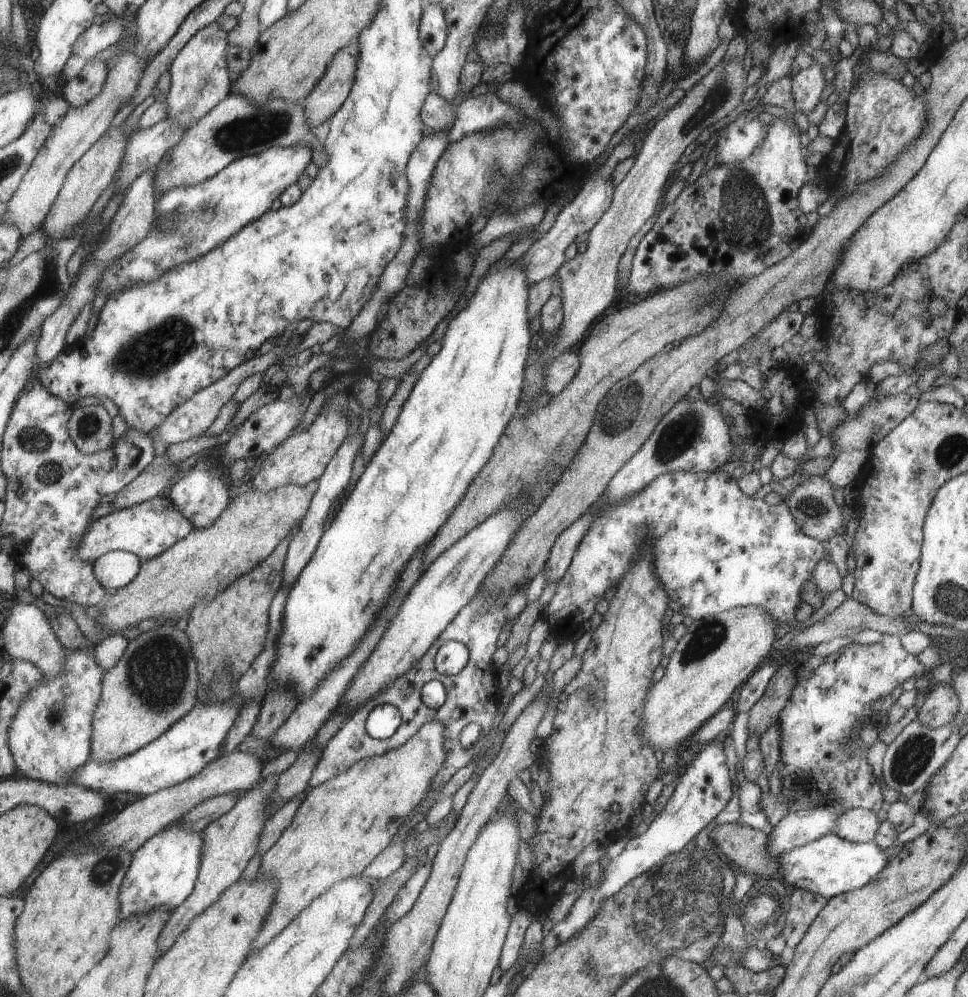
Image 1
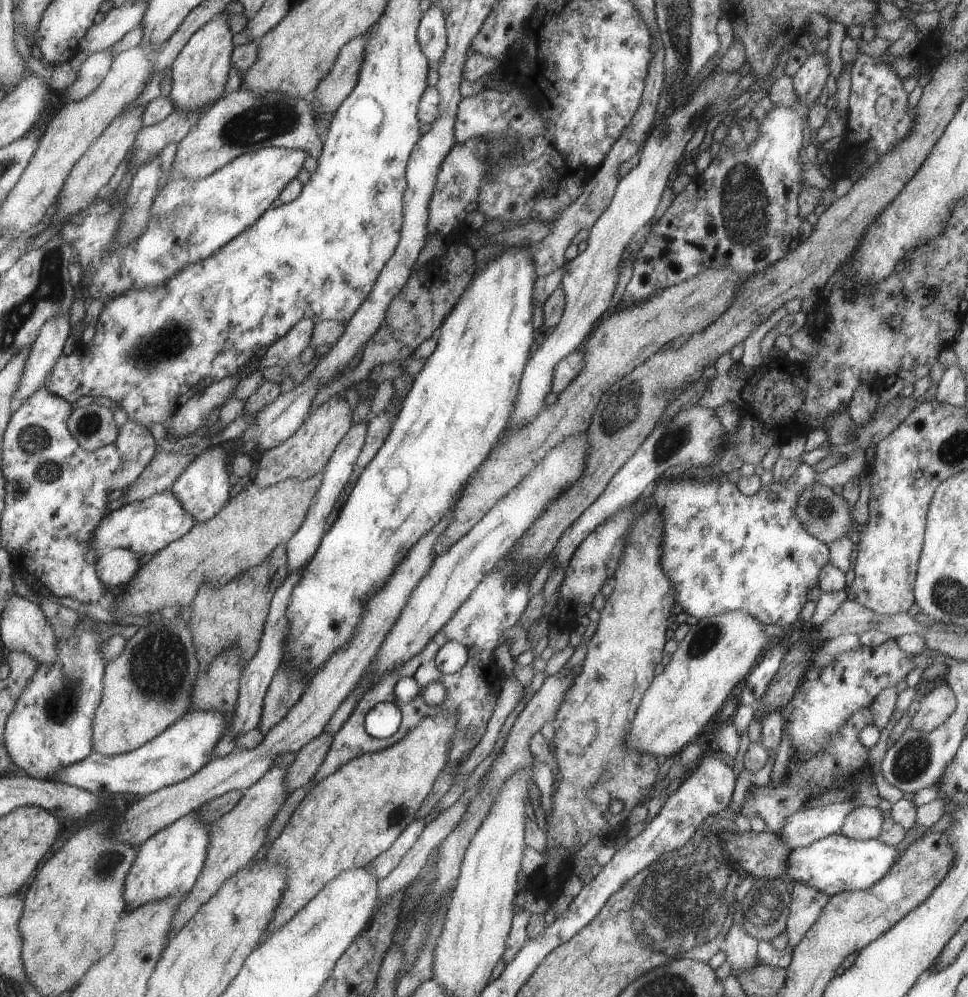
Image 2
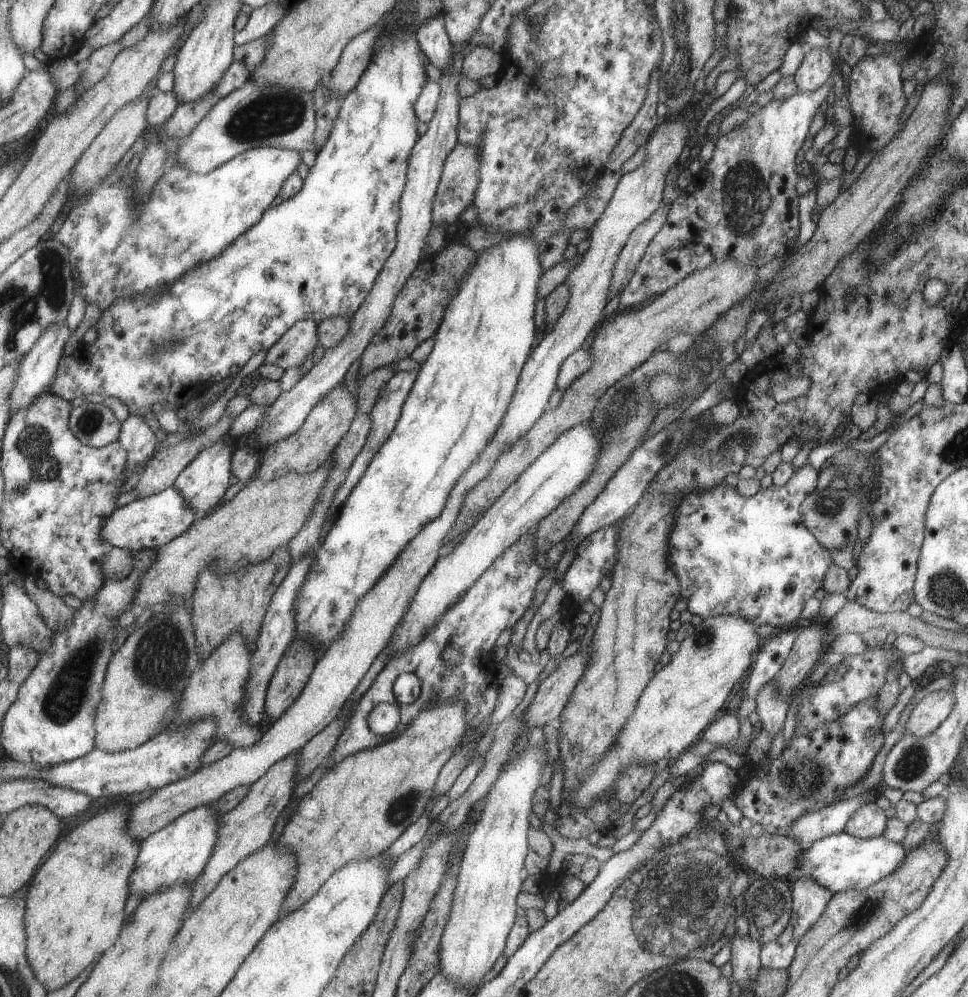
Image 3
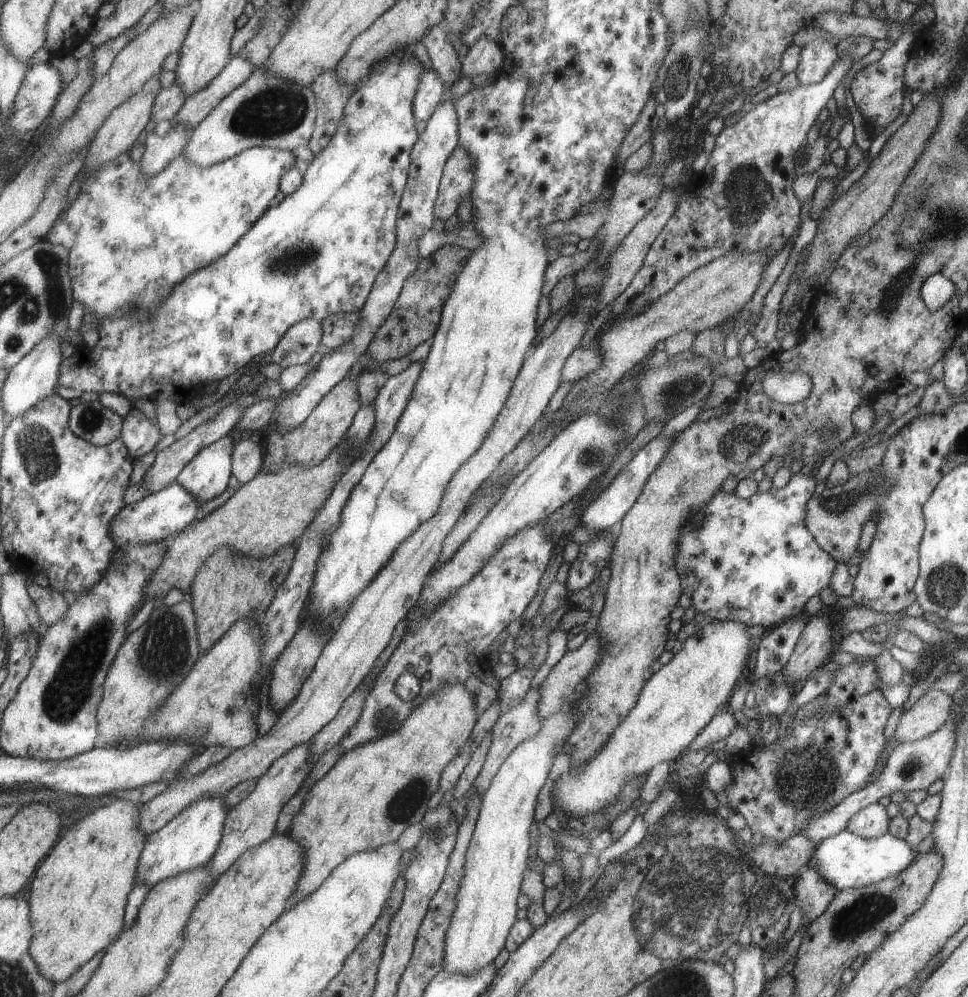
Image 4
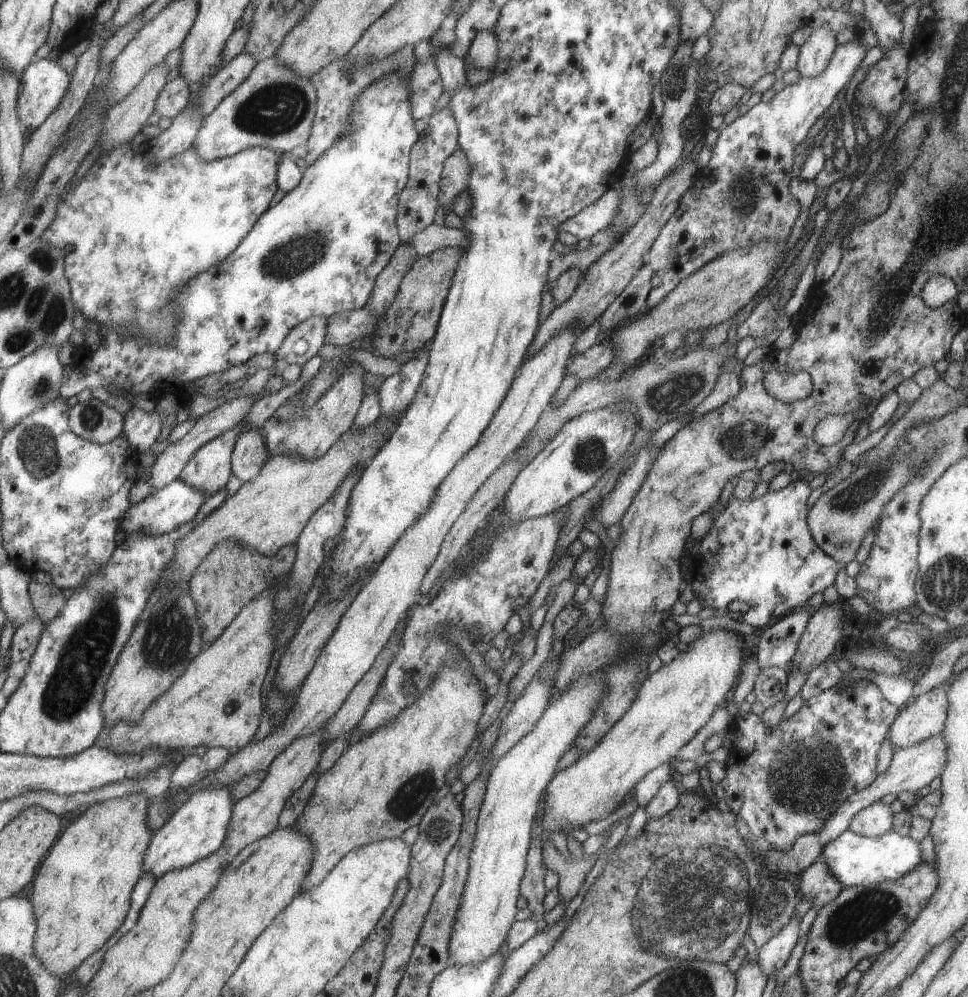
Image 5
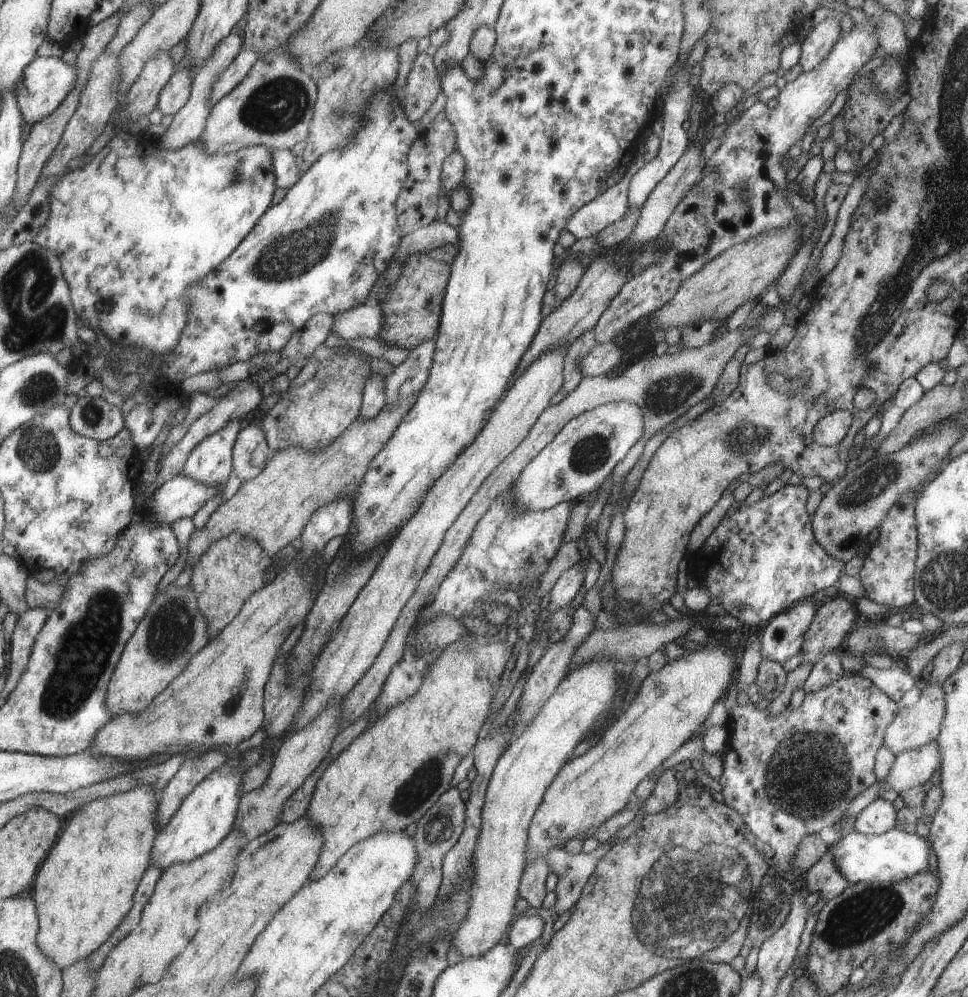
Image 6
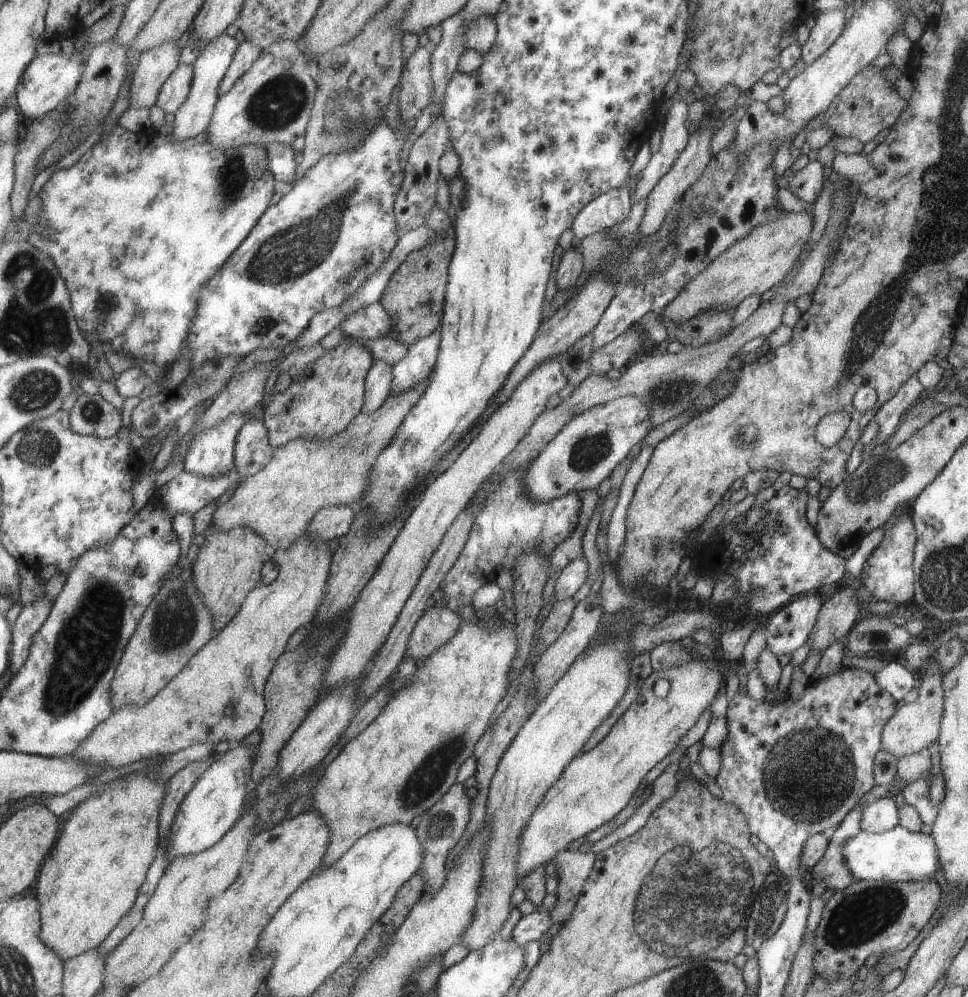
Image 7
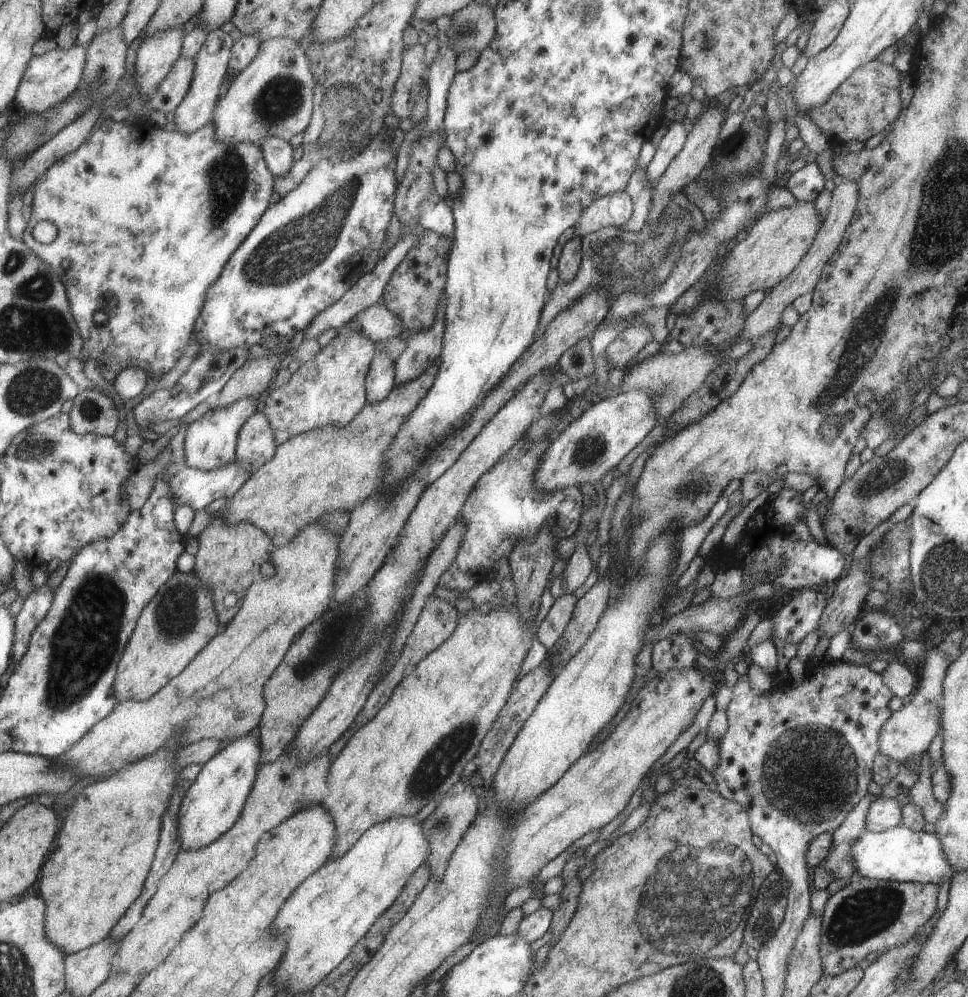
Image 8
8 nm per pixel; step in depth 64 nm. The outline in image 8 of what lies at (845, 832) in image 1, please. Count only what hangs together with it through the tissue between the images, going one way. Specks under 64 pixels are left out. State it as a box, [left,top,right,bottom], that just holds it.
[865,797,902,832]

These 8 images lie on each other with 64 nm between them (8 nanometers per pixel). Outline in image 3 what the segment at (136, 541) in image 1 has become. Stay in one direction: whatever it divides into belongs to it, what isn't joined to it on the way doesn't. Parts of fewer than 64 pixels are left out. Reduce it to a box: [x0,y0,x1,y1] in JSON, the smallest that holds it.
[101,486,196,552]

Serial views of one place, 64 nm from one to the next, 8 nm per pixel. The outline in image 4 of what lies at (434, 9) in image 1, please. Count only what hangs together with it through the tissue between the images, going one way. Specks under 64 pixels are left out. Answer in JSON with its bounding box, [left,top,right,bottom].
[419,23,461,86]

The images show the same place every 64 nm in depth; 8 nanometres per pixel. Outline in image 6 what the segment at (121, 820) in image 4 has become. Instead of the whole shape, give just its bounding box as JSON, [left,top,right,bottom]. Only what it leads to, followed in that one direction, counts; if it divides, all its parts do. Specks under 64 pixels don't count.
[33,785,159,972]

